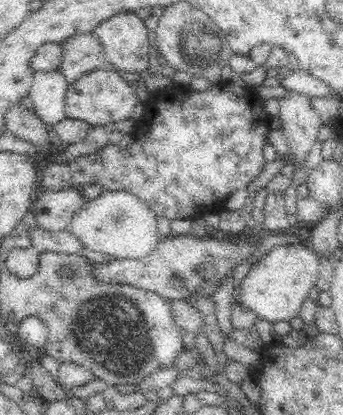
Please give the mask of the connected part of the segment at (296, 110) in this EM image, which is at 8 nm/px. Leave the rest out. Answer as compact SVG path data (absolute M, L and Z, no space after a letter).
M291 92L278 99L281 130L289 144L288 155L293 167L300 168L318 141L321 118L311 106L311 98Z

